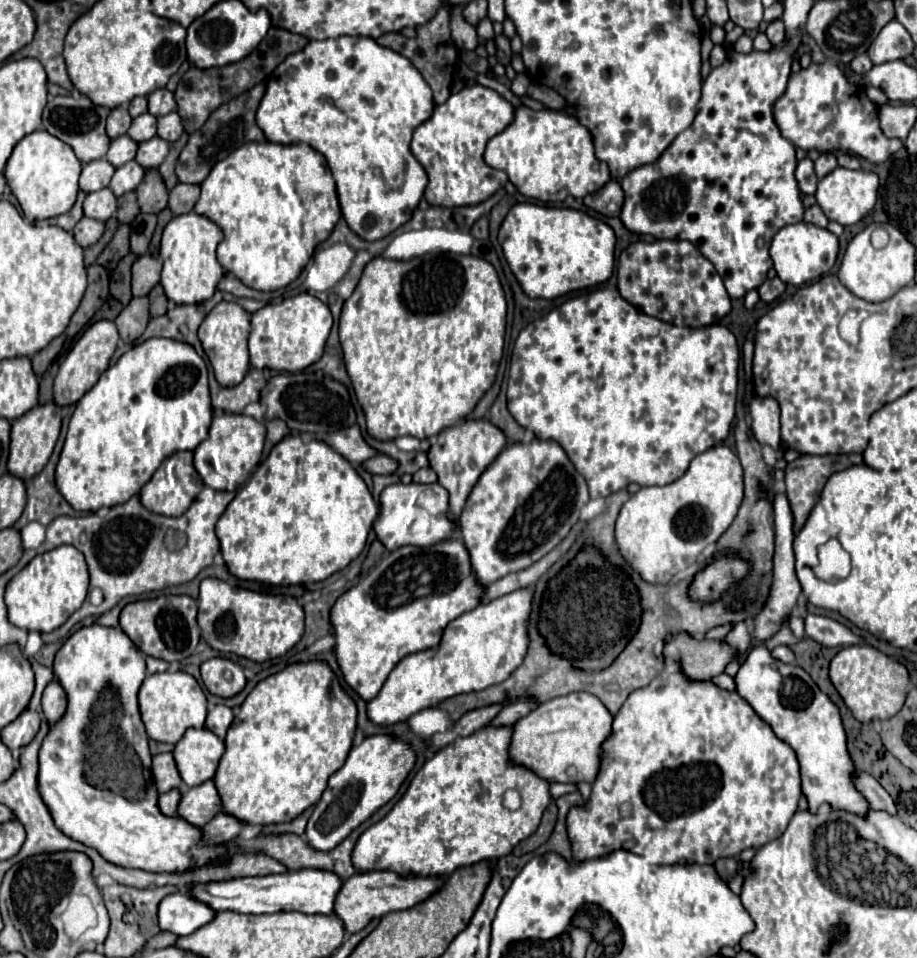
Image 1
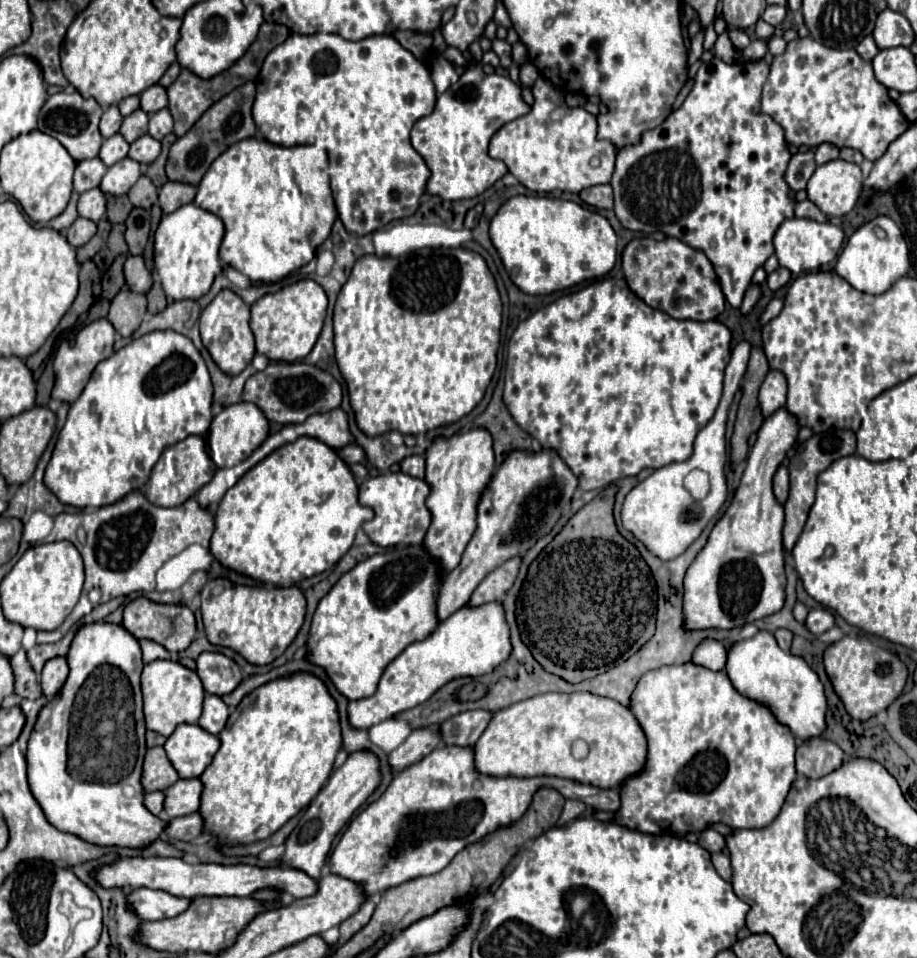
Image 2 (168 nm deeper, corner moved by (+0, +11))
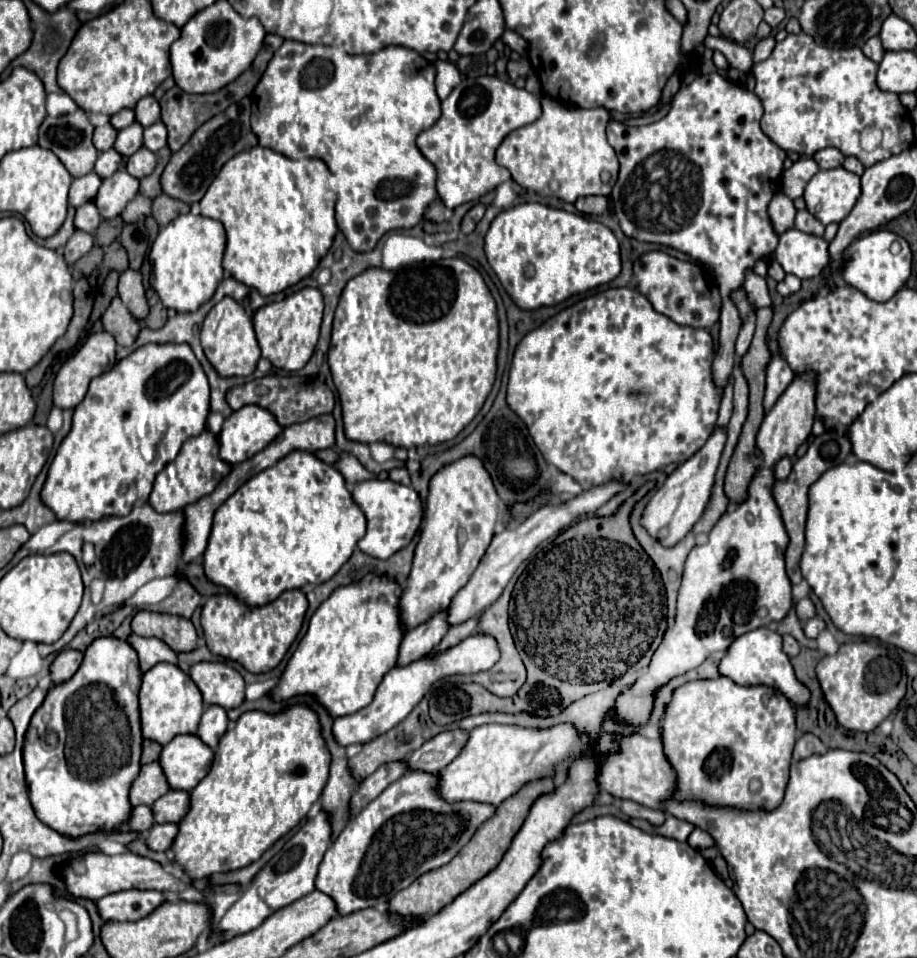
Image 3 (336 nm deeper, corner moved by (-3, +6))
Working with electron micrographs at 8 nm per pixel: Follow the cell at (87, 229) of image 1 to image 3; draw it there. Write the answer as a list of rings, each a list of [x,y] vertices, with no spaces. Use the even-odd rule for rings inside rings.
[[[75,230],[75,234],[69,238],[69,242],[63,248],[63,256],[69,264],[75,264],[81,256],[85,256],[91,246],[95,244],[95,238],[83,230]]]

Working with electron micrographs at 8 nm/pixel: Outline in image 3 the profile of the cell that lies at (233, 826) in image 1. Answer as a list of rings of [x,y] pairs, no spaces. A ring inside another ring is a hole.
[[[155,824],[149,832],[149,836],[145,838],[145,842],[153,850],[169,852],[177,834],[179,834],[179,824]]]

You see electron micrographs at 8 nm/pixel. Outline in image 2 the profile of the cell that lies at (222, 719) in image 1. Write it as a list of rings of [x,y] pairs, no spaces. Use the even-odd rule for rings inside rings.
[[[206,695],[204,697],[204,709],[202,709],[202,717],[198,721],[198,725],[212,733],[212,735],[218,735],[224,725],[228,721],[228,707],[226,703],[218,697],[218,695]]]

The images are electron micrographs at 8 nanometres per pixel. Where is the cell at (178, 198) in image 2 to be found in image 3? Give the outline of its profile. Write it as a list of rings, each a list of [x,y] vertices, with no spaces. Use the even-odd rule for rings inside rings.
[[[161,194],[153,200],[153,216],[155,220],[159,222],[159,226],[167,226],[171,220],[175,220],[179,214],[187,214],[191,210],[189,204],[181,202],[181,200],[175,200],[167,194]]]

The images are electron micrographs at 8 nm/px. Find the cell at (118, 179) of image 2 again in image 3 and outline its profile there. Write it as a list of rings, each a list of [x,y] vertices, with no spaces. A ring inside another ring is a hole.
[[[117,170],[111,178],[103,180],[95,196],[95,204],[103,218],[115,218],[135,198],[137,192],[139,192],[139,180],[127,174],[127,170]]]

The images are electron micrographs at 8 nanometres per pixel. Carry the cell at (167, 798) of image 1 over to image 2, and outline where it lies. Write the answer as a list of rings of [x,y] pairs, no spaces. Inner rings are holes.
[[[162,791],[146,793],[146,797],[144,797],[144,807],[146,807],[152,815],[160,815],[160,813],[162,813],[162,803],[164,803],[164,793],[162,793]]]

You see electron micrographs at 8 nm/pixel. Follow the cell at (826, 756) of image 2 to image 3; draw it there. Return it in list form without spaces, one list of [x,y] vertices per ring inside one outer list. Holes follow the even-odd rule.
[[[803,734],[793,750],[793,760],[799,762],[803,758],[809,758],[811,754],[825,754],[827,746],[815,736],[815,734]]]

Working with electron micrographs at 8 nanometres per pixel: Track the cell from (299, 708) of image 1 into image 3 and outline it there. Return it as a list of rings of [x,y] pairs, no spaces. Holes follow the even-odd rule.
[[[293,704],[293,706],[287,706],[285,710],[281,712],[275,712],[275,714],[267,714],[263,710],[249,710],[245,714],[239,716],[239,720],[235,722],[235,728],[233,730],[227,730],[225,736],[219,740],[219,748],[215,752],[215,760],[213,760],[213,766],[209,770],[209,774],[191,790],[191,810],[187,812],[187,816],[179,822],[179,834],[173,842],[173,850],[175,850],[175,862],[183,864],[183,870],[195,880],[195,878],[203,878],[203,876],[211,876],[215,872],[227,872],[227,870],[237,870],[237,868],[243,868],[255,860],[261,858],[261,854],[273,846],[283,834],[287,834],[291,828],[295,828],[309,812],[309,808],[317,802],[317,798],[321,796],[325,784],[327,784],[327,778],[329,778],[329,766],[331,766],[331,752],[327,750],[327,744],[323,740],[323,734],[321,734],[321,724],[319,724],[319,716],[313,708],[305,706],[305,704]]]

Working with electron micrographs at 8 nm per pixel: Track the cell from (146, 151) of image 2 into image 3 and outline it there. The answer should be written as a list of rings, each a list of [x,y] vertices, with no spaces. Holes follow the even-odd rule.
[[[143,146],[143,148],[139,148],[133,156],[127,158],[125,168],[127,168],[127,172],[129,172],[131,176],[135,176],[135,178],[145,178],[147,174],[153,172],[155,162],[157,162],[155,152],[151,152],[151,150],[147,150],[147,148]]]

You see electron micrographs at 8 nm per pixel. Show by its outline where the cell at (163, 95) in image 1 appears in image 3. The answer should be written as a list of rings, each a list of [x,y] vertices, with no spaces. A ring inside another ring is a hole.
[[[145,96],[135,106],[135,120],[143,126],[151,126],[161,118],[161,106],[155,96]]]

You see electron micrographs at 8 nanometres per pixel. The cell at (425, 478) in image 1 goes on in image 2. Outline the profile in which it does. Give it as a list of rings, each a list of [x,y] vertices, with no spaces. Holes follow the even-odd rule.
[[[410,455],[410,457],[402,459],[400,471],[406,473],[406,475],[424,479],[424,457],[422,457],[422,455]]]

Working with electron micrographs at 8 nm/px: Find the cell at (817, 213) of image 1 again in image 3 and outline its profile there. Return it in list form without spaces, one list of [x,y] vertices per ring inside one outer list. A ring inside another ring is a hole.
[[[799,210],[797,212],[795,228],[803,230],[803,232],[809,232],[809,234],[817,234],[817,236],[821,236],[825,232],[825,226],[813,214],[809,214],[807,210]]]

